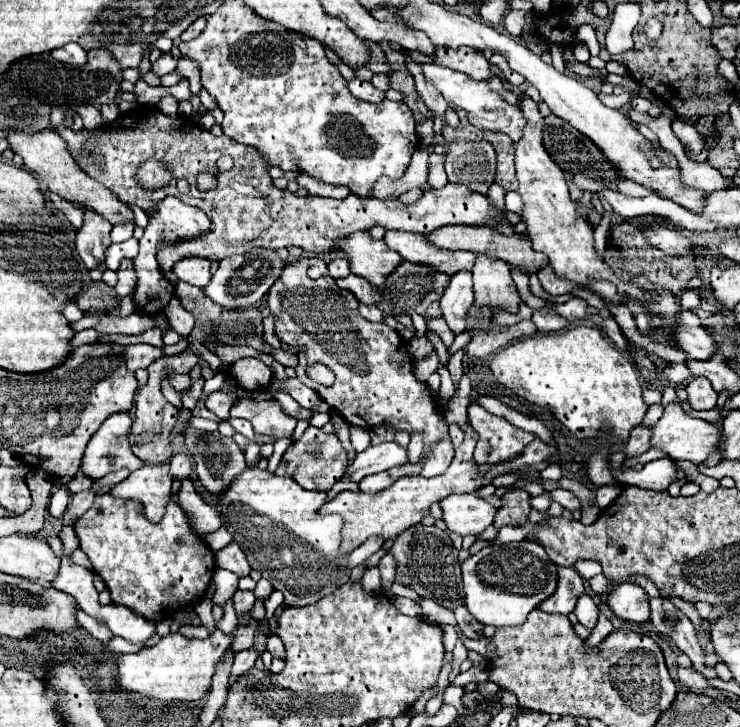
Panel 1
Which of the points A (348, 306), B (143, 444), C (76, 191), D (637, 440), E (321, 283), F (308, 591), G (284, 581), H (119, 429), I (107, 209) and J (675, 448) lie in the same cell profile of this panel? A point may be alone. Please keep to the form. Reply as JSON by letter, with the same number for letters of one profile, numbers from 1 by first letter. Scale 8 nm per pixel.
{"A":1,"B":2,"C":3,"D":4,"E":1,"F":5,"G":5,"H":6,"I":3,"J":7}

